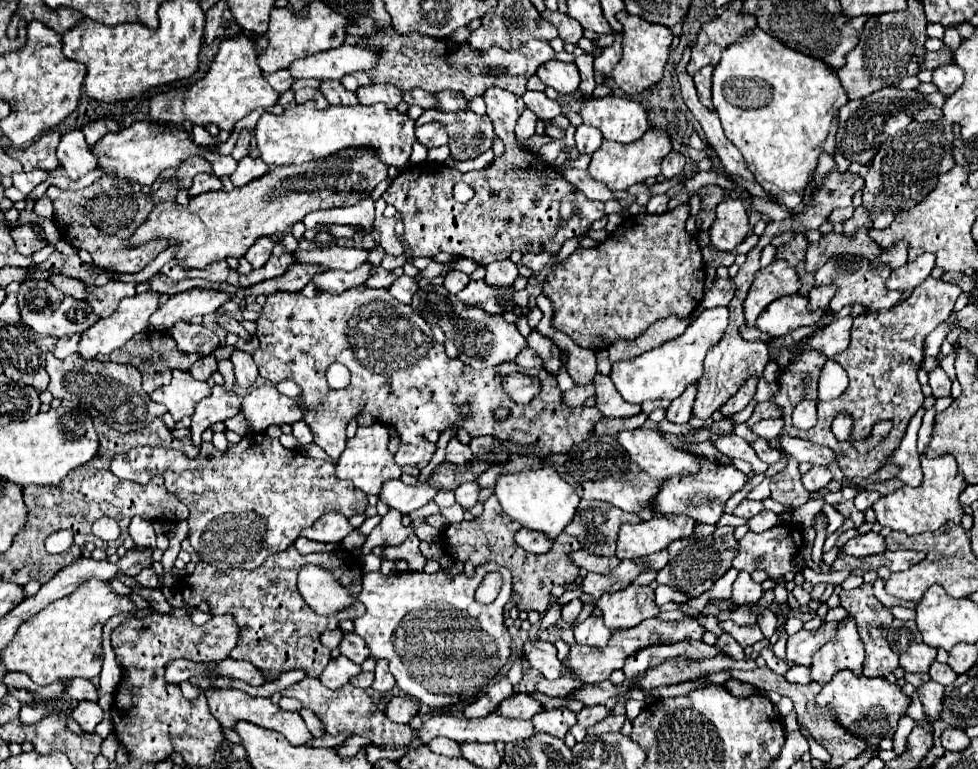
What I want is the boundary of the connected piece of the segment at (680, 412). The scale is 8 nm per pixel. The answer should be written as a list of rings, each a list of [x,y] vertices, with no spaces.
[[[689,386],[689,390],[685,390],[685,394],[681,394],[681,398],[673,400],[671,406],[667,408],[665,420],[675,422],[675,424],[685,424],[691,418],[691,408],[693,408],[693,398],[697,394],[695,390],[697,386]]]

